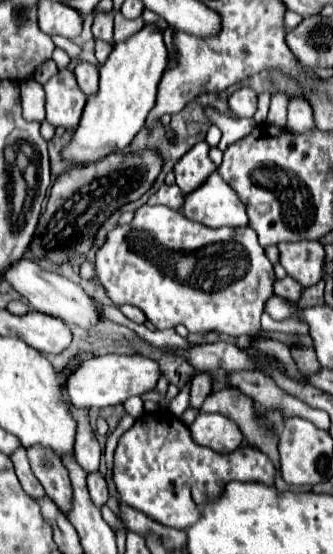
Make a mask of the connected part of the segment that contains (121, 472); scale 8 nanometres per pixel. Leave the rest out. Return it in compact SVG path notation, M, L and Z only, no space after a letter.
M170 410L142 414L134 426L122 434L114 452L114 482L120 500L168 528L186 530L200 516L200 508L190 496L190 488L200 488L206 496L218 498L226 482L264 482L274 484L274 464L268 456L242 446L230 454L218 454L198 446L186 424Z

